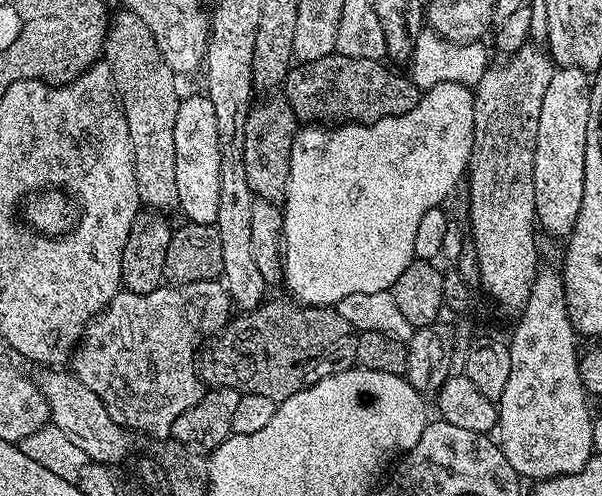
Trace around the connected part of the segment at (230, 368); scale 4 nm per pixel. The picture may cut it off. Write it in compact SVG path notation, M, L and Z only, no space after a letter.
M268 300L255 310L237 313L237 318L225 324L224 331L213 340L212 346L205 345L199 351L200 381L212 388L229 386L241 394L270 396L270 400L279 404L305 386L313 386L326 376L351 370L356 366L358 331L346 320L342 320L337 310L326 306L305 306L288 302Z

